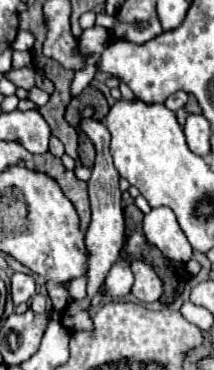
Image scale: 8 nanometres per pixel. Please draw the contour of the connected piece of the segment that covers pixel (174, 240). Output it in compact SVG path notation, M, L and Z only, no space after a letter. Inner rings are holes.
M153 208L143 220L143 232L149 244L157 246L167 258L177 262L187 262L191 258L191 244L171 208Z

